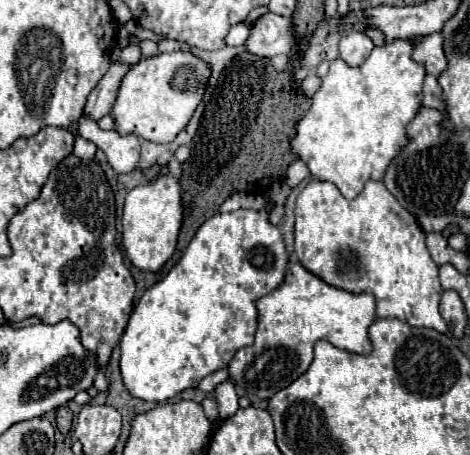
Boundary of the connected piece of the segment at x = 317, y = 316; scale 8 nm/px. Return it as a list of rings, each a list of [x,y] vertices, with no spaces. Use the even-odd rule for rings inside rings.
[[[299,263],[289,265],[283,285],[261,297],[257,309],[259,327],[255,343],[235,353],[229,363],[229,375],[235,385],[243,387],[247,393],[251,391],[259,399],[269,399],[301,377],[313,361],[313,345],[319,339],[327,339],[335,347],[359,355],[369,355],[373,351],[369,327],[377,321],[375,297],[371,293],[347,293],[345,289],[335,289]]]

